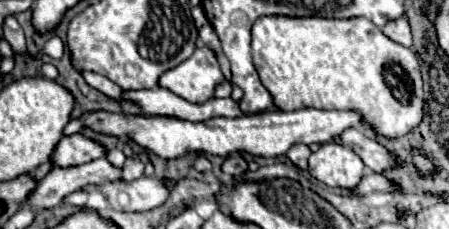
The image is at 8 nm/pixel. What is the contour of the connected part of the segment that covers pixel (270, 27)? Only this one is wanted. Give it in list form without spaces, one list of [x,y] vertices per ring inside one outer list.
[[[260,16],[252,26],[252,60],[276,108],[324,108],[358,110],[364,120],[382,136],[394,138],[408,134],[424,116],[424,88],[420,76],[420,58],[410,48],[392,42],[368,18],[318,18],[318,16]]]

